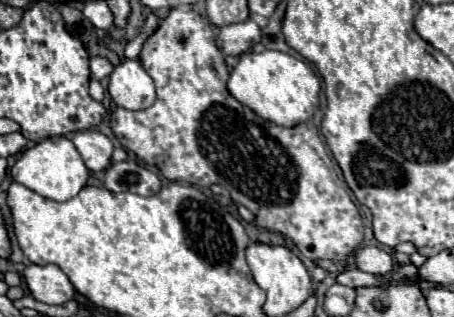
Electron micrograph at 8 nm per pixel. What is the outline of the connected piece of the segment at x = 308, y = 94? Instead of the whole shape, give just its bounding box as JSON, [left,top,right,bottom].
[228,50,320,126]

